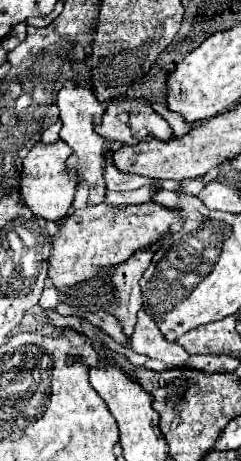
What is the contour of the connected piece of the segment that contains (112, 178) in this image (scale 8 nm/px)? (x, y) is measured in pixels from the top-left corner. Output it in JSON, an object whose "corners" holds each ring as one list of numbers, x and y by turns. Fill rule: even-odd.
{"corners":[[104,140,107,152,104,154,106,167,104,170,104,179,107,189,110,191,130,191,143,185,151,185,161,182,160,179,152,179,136,174,128,174,119,171,112,163,111,141]]}

